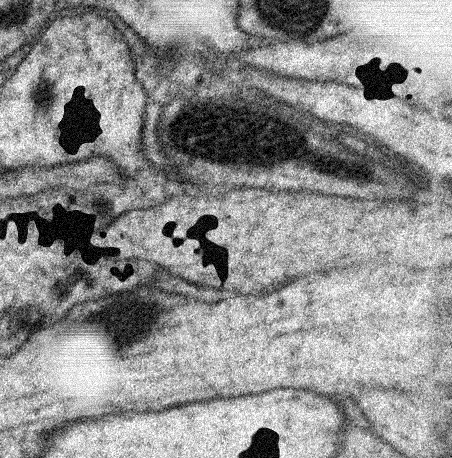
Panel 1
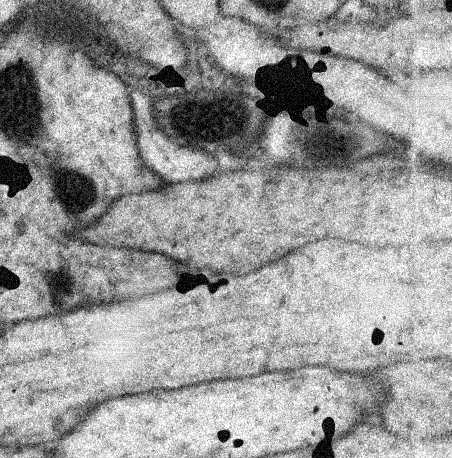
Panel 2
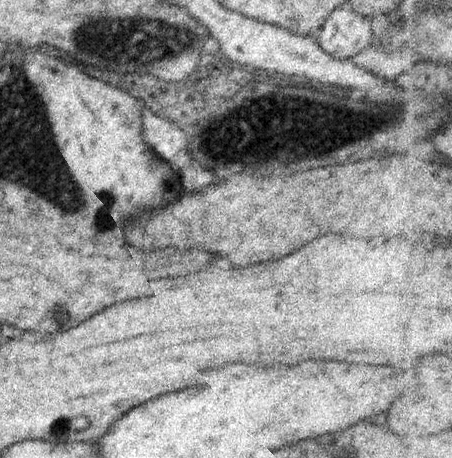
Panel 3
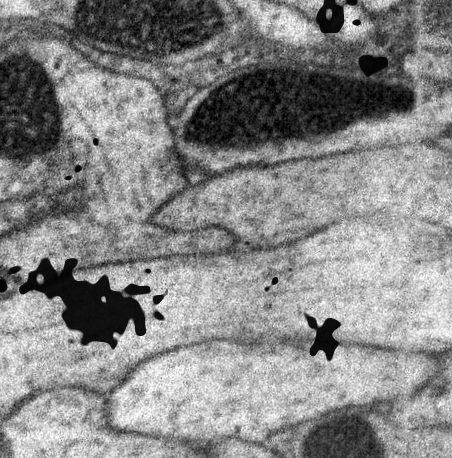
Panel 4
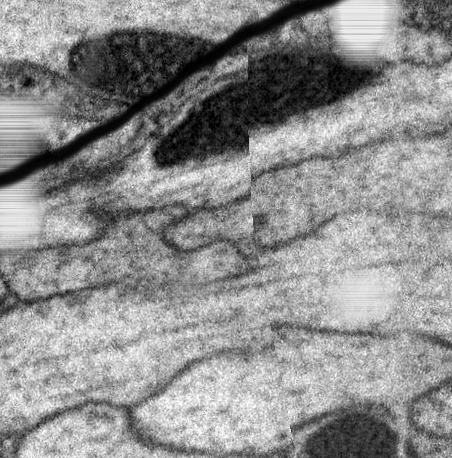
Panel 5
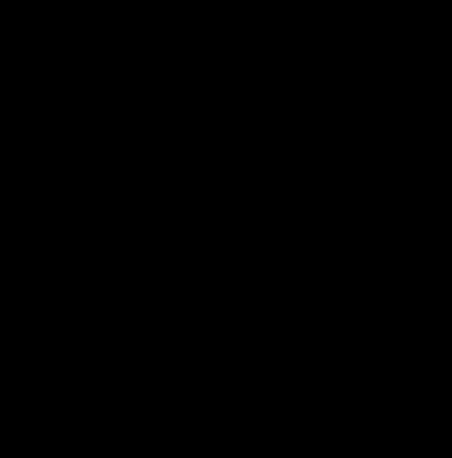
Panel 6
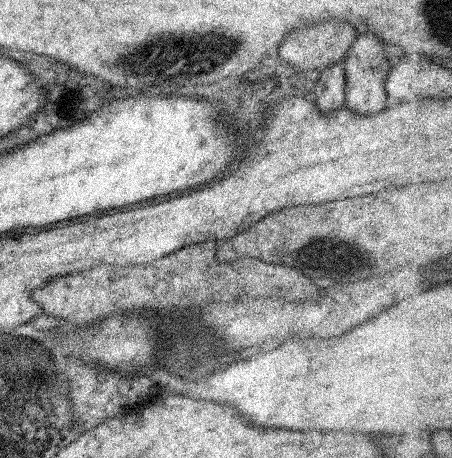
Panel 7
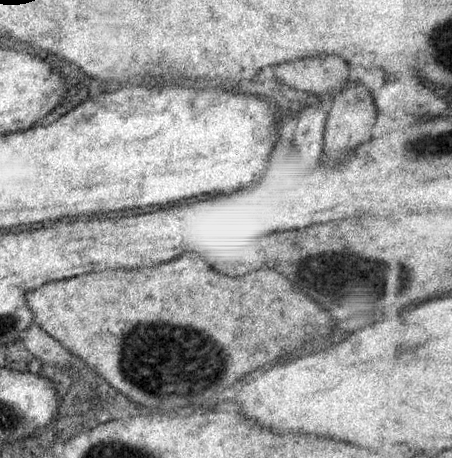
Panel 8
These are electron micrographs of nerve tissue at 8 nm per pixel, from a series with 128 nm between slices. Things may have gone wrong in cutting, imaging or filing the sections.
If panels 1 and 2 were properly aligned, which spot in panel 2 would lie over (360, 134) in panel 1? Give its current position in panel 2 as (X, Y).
(337, 109)

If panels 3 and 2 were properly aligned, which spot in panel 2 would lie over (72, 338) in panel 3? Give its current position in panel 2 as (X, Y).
(68, 332)

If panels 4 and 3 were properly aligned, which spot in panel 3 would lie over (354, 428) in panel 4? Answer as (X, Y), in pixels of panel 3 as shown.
(361, 443)

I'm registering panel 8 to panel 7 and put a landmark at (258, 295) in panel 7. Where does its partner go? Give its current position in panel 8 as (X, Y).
(236, 309)

